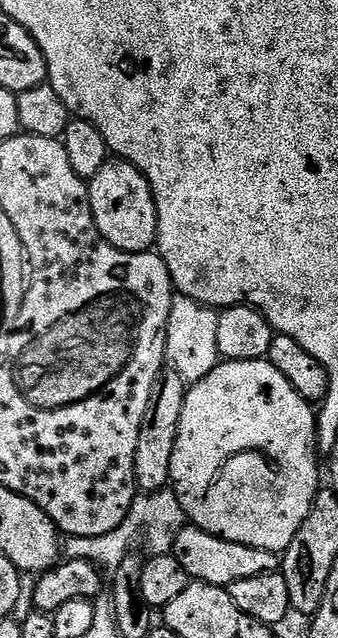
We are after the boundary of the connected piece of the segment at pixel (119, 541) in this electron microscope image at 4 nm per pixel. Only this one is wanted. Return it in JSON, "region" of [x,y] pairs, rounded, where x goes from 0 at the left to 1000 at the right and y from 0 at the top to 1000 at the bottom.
{"region":[[[488,766],[414,773],[385,792],[373,817],[361,817],[361,823],[349,823],[349,829],[337,829],[337,835],[314,835],[302,842],[204,843],[195,851],[195,870],[207,876],[263,876],[269,882],[308,892],[340,892],[393,862],[391,850],[411,839],[518,842],[536,826],[547,824],[547,820],[550,809],[518,770]]]}

